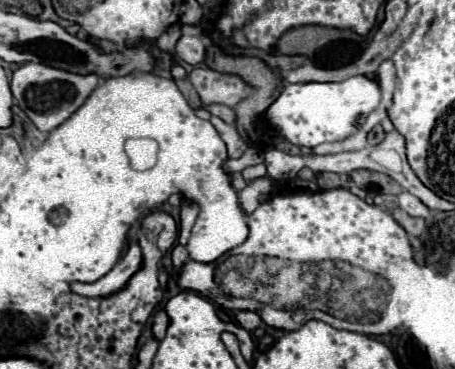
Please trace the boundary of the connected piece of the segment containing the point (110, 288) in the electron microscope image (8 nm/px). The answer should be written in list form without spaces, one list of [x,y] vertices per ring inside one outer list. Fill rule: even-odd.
[[[131,244],[127,254],[113,266],[113,270],[109,274],[105,274],[103,278],[99,278],[97,282],[91,282],[91,284],[73,282],[71,290],[75,294],[89,296],[89,298],[111,296],[111,294],[115,294],[115,292],[119,292],[119,290],[123,290],[127,286],[131,276],[141,268],[141,262],[143,262],[141,248],[137,244]]]

